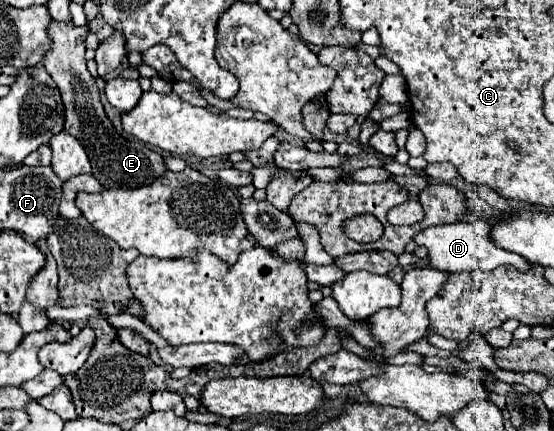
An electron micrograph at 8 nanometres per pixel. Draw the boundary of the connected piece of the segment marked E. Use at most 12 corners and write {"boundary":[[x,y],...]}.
{"boundary":[[51,21],[43,55],[65,131],[103,187],[161,177],[163,153],[121,137],[85,65],[89,25]]}

